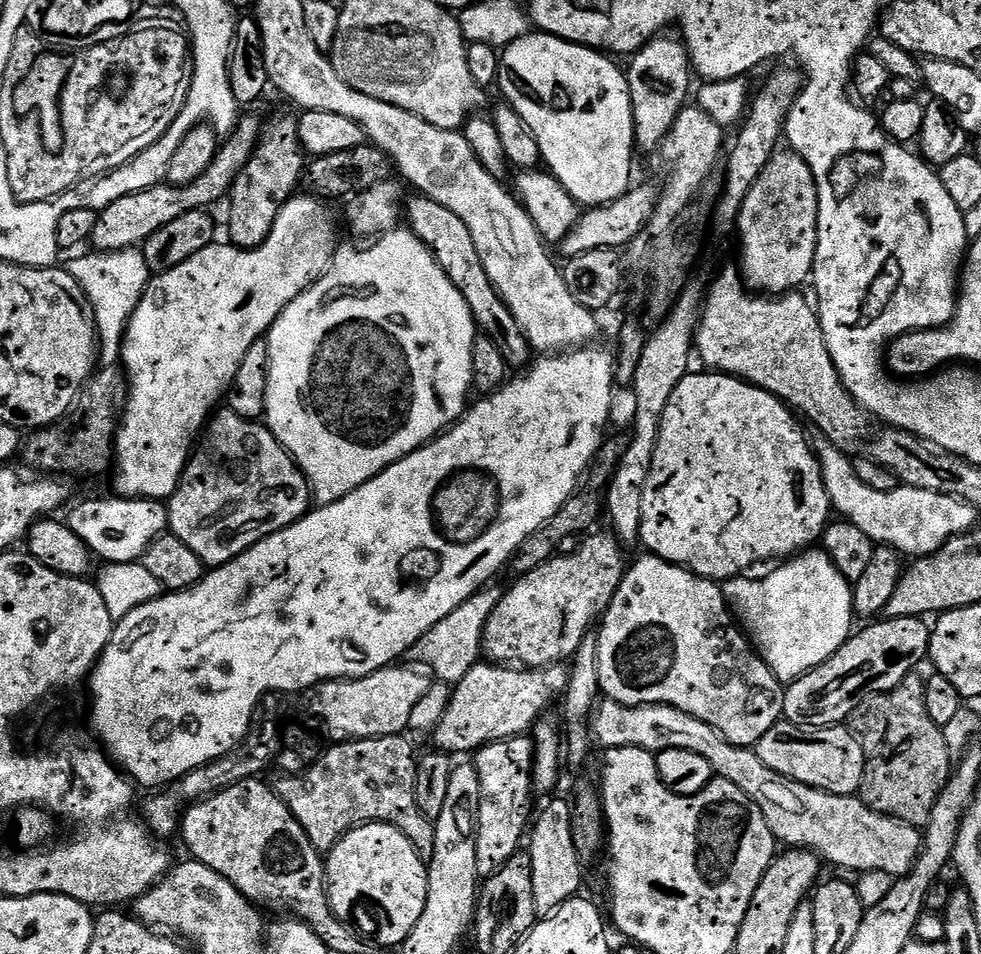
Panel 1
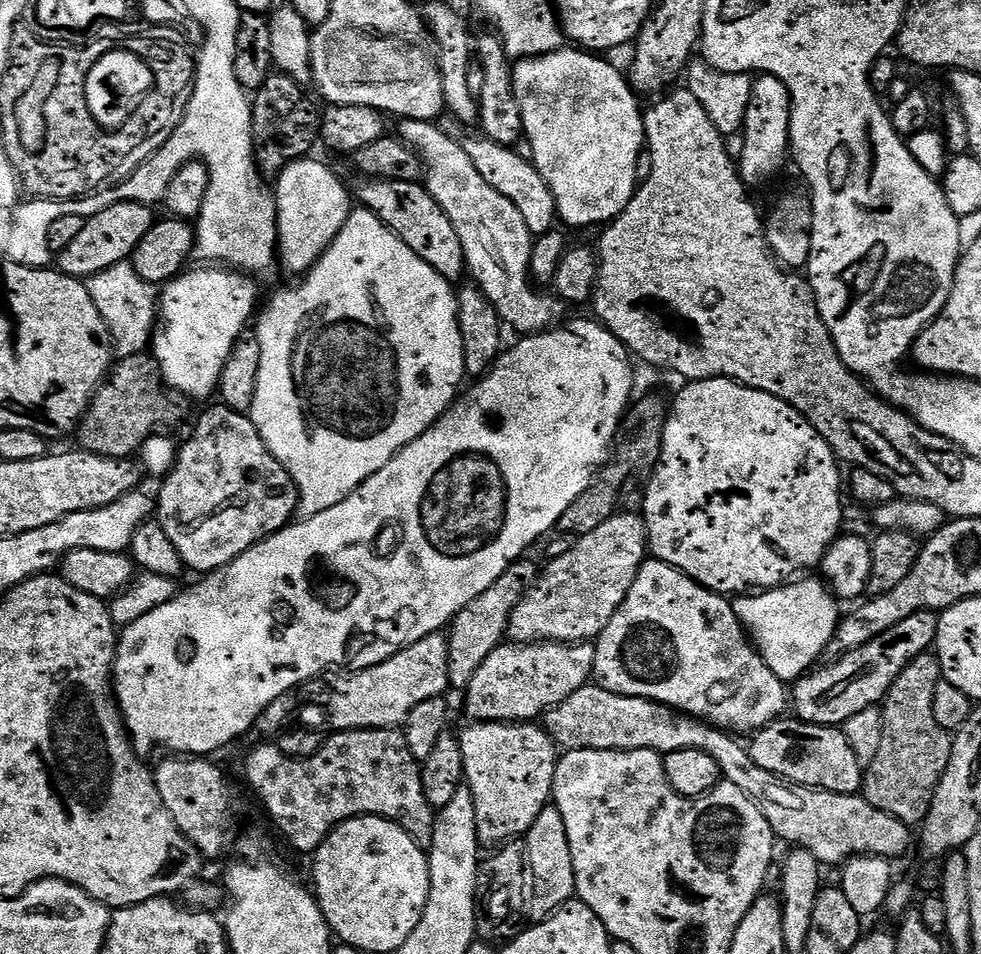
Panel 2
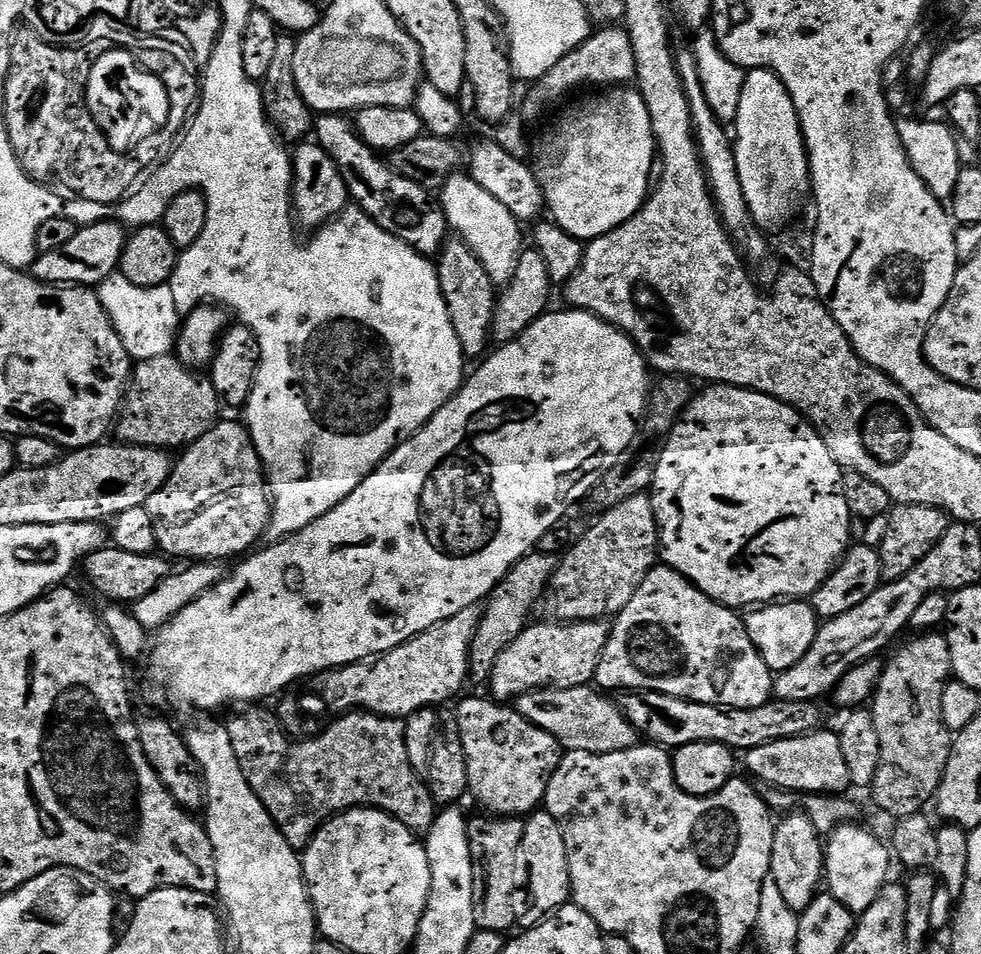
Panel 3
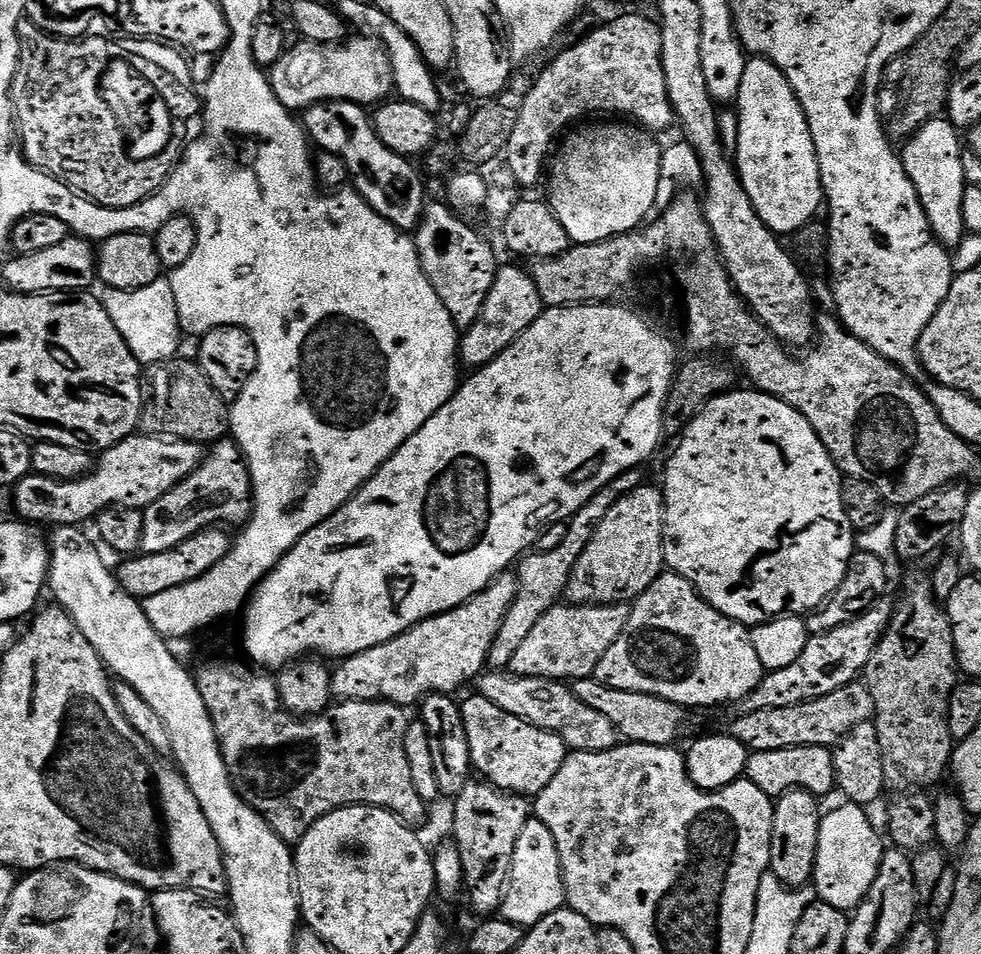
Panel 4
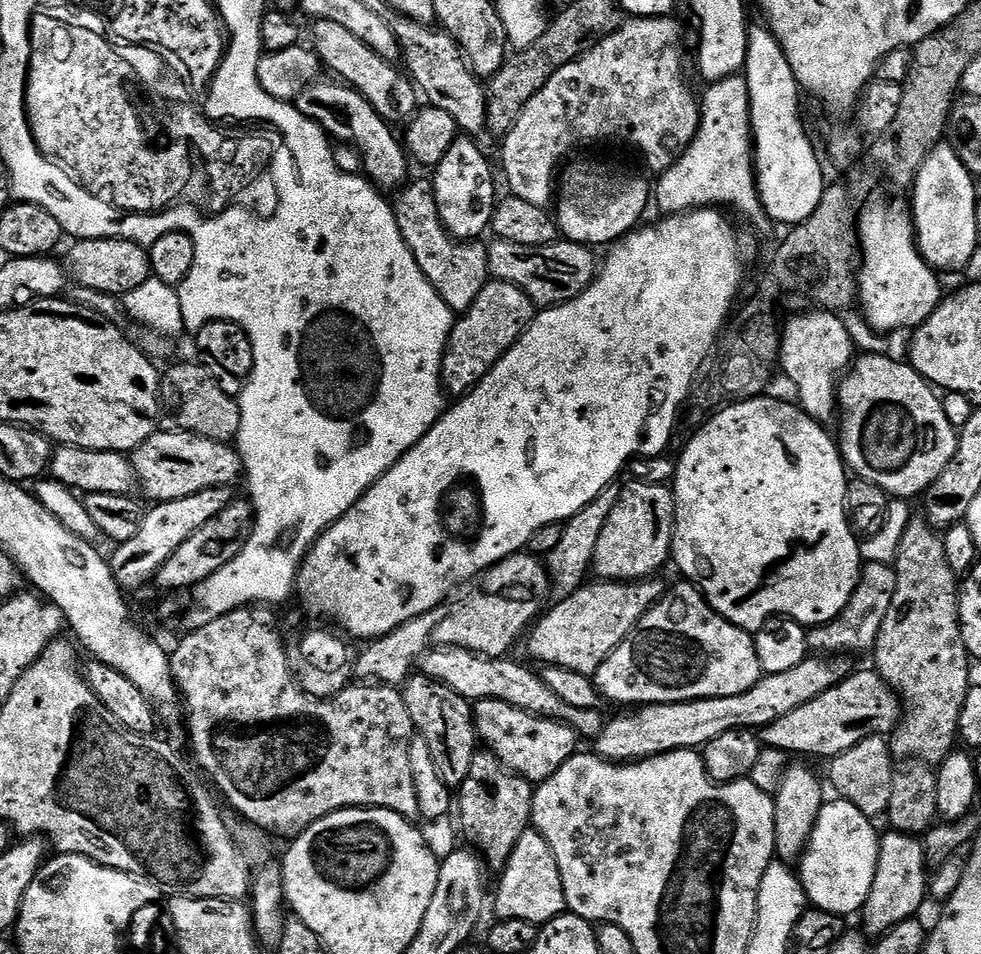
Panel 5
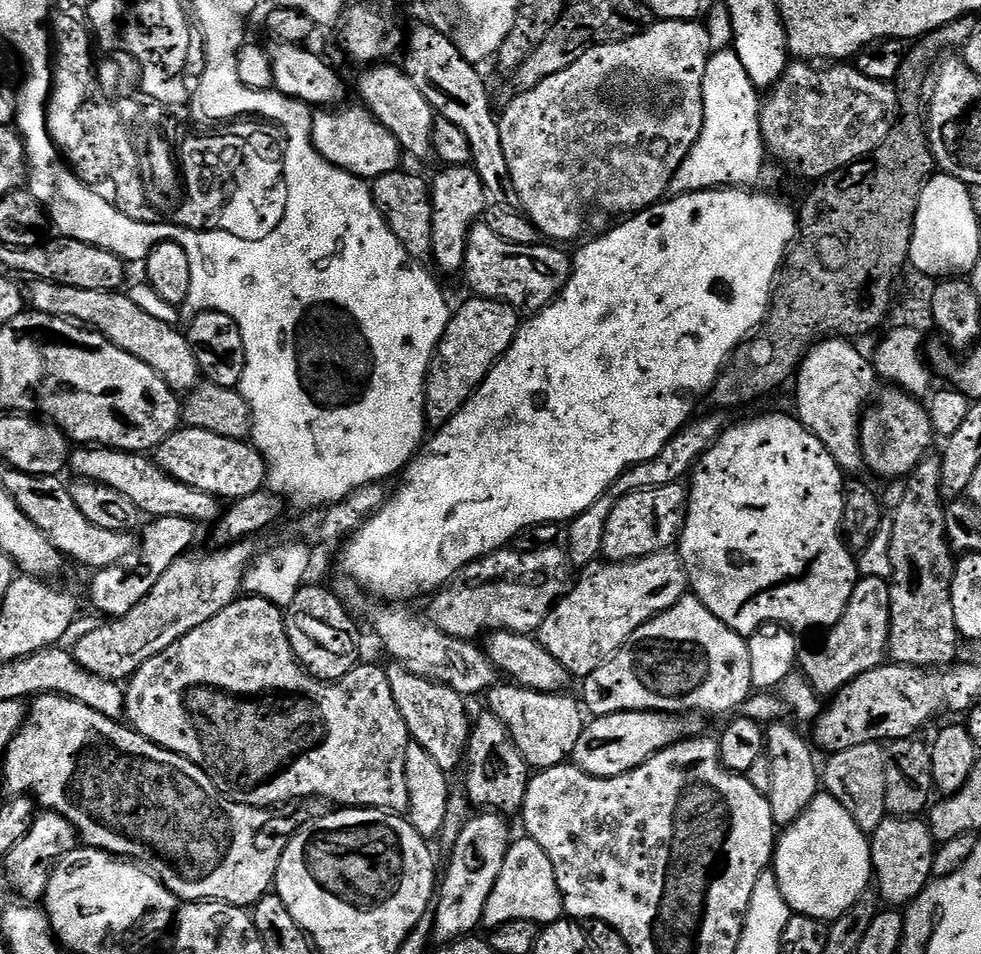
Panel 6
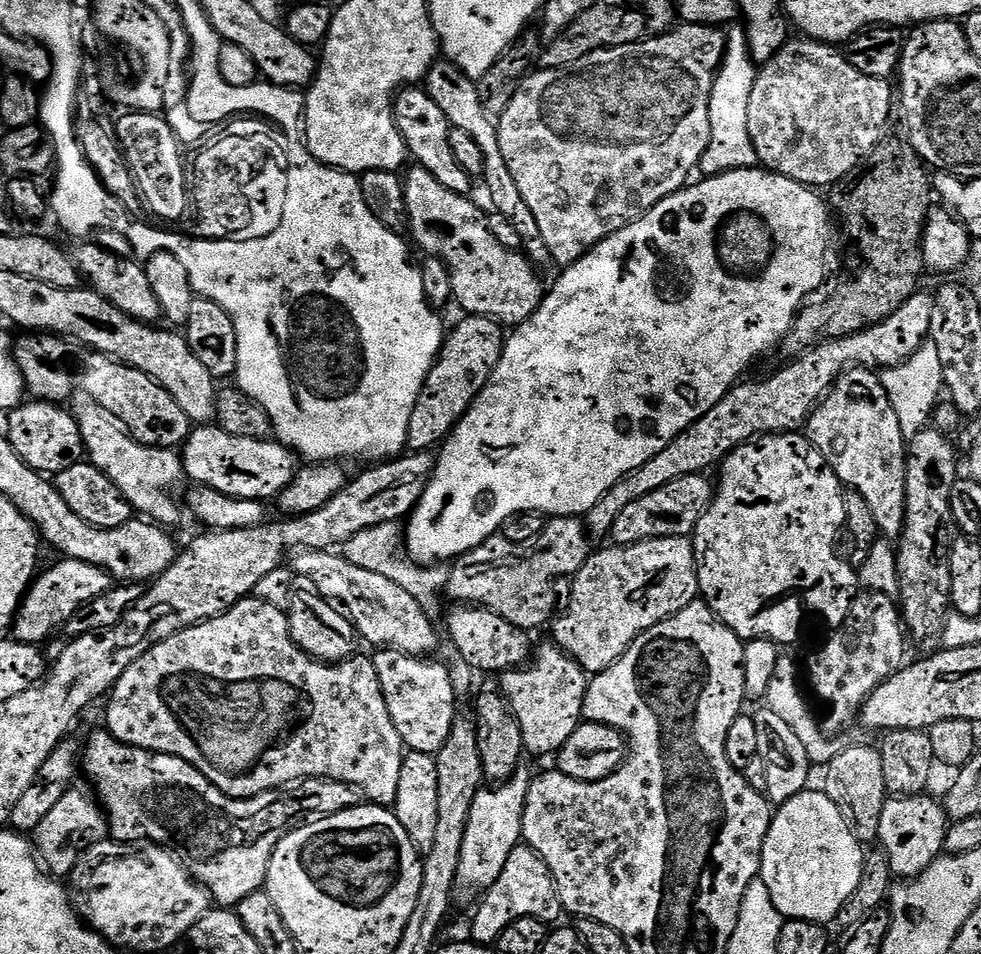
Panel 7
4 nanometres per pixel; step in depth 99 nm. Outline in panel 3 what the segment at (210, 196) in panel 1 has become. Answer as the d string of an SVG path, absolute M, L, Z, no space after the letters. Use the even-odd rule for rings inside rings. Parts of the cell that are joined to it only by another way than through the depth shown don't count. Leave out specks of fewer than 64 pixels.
M106 219L97 224L77 227L74 238L70 238L66 246L37 255L30 269L31 275L43 284L99 286L119 269L125 239L125 225L114 220Z

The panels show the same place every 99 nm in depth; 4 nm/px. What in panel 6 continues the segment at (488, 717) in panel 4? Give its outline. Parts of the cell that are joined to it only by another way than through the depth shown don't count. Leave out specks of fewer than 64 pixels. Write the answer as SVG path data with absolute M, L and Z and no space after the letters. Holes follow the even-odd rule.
M497 682L486 693L487 711L501 720L512 735L514 746L528 763L529 769L543 770L565 763L571 757L586 723L581 701L562 692L535 692L515 682Z

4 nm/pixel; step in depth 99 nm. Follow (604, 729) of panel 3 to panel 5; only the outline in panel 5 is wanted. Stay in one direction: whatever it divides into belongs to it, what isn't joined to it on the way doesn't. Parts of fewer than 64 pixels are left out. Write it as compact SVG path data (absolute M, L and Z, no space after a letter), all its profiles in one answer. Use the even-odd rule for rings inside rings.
M433 646L420 657L418 668L423 675L445 684L469 702L486 698L510 702L510 706L518 706L535 716L551 716L554 720L563 720L575 728L581 737L595 738L604 729L605 717L600 717L601 713L597 709L578 710L574 706L566 706L566 702L562 702L562 698L558 698L558 694L546 686L539 671L531 672L518 661L508 659L504 656L478 656L465 648Z

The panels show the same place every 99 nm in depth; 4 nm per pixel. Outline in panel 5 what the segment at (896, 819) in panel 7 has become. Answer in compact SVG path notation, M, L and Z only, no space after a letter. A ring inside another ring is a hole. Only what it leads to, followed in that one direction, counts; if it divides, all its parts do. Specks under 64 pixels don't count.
M888 830L880 837L880 849L878 850L878 866L874 874L874 882L870 886L870 894L866 898L864 907L862 909L862 917L864 916L864 925L862 931L865 937L879 938L893 928L909 918L917 915L916 911L924 904L924 896L926 900L926 893L928 892L928 882L930 879L929 873L926 871L926 861L924 859L923 843L915 835L908 835L906 833L895 832Z

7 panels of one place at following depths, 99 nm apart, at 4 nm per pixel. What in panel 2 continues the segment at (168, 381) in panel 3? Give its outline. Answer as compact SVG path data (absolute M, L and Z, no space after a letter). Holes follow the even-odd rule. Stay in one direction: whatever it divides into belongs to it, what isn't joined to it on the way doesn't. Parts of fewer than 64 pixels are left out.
M141 354L128 356L124 359L117 359L113 363L112 371L108 373L103 384L96 390L80 421L75 433L74 440L77 440L79 447L85 452L93 452L106 458L115 460L127 460L135 457L143 449L145 442L152 436L163 433L165 430L172 430L175 424L184 420L184 408L179 404L181 401L169 392L163 380L160 379L160 370L156 366L155 359L151 355Z

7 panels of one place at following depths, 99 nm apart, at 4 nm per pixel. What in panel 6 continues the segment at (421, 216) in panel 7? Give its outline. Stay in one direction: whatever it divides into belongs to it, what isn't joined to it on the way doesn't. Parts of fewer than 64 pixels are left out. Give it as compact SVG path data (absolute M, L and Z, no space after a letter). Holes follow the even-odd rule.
M477 222L468 236L462 276L468 279L477 297L507 302L521 313L535 314L552 303L572 277L573 257L567 256L560 248L563 247L548 242L514 246L498 238L488 224Z

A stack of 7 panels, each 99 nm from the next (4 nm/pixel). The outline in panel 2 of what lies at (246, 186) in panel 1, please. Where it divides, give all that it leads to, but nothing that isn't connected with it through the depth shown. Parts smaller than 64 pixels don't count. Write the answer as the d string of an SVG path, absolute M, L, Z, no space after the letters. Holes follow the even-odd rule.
M276 72L268 77L253 97L252 139L255 142L257 168L265 177L274 178L290 160L307 157L318 142L321 113L304 91L296 81Z

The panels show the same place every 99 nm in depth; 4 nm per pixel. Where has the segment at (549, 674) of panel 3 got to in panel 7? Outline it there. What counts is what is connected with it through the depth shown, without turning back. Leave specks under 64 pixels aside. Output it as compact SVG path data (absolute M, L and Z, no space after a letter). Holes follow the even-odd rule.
M687 536L654 538L637 544L611 546L601 552L593 551L582 570L576 573L572 584L572 597L568 609L551 621L551 639L571 660L580 663L589 674L605 672L611 664L618 662L622 654L646 630L650 630L660 620L669 620L674 614L686 610L697 603L700 583L696 569L696 550Z

